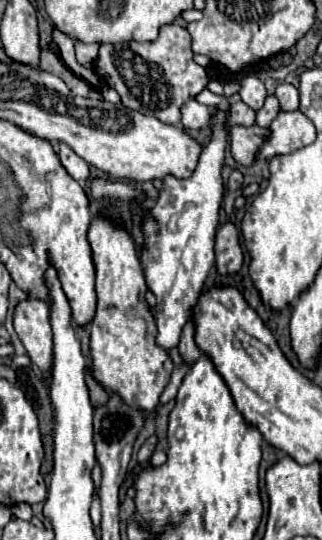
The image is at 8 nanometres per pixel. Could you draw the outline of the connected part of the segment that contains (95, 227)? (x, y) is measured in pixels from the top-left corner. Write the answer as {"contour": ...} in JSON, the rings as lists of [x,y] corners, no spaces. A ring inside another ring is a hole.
{"contour":[[[103,216],[91,220],[87,240],[93,250],[97,292],[95,318],[89,324],[89,370],[107,394],[119,394],[127,406],[135,406],[137,410],[155,410],[171,378],[173,364],[169,354],[155,344],[157,326],[143,298],[147,286],[135,242],[127,230],[117,228]]]}

